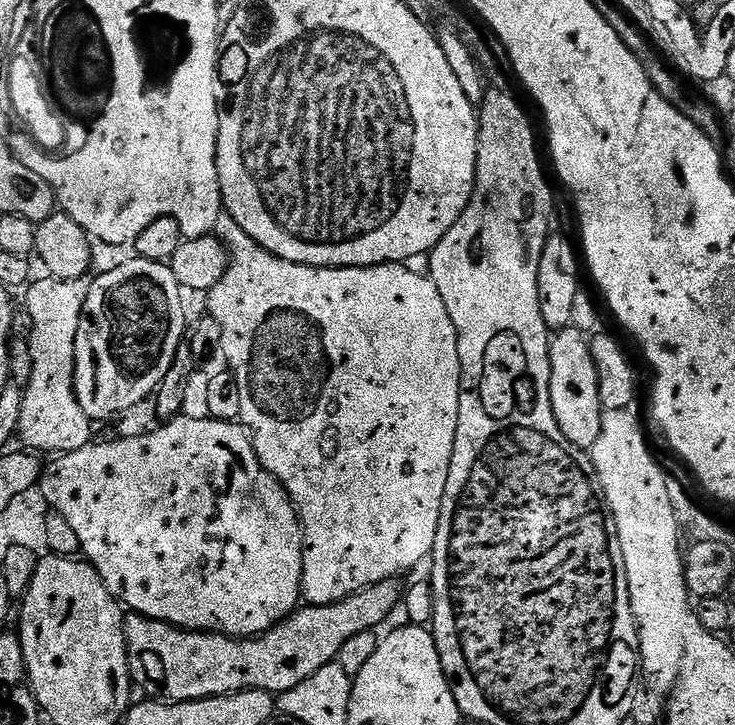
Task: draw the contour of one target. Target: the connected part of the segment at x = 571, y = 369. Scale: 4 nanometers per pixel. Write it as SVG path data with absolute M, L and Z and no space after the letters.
M571 326L559 329L548 345L550 354L550 402L556 425L574 446L591 450L602 428L602 409L598 394L598 372L589 337Z

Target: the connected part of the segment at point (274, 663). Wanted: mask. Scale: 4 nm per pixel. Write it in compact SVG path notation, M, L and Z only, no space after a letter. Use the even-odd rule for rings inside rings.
M393 578L383 580L377 584L371 584L368 588L362 588L359 592L351 592L346 598L342 598L333 604L308 604L307 606L297 607L295 612L290 613L280 624L275 624L269 632L263 632L260 636L246 636L237 638L235 636L223 636L221 632L189 632L186 628L176 628L172 624L167 624L161 620L152 620L149 616L139 616L134 611L129 611L124 618L124 637L126 638L126 650L128 651L128 669L132 675L133 685L144 692L149 692L149 697L159 698L164 702L187 702L190 700L209 700L211 696L233 696L235 692L270 692L279 694L286 690L294 690L298 682L306 682L310 674L322 670L322 666L333 663L339 657L342 646L354 638L354 634L362 634L379 629L379 624L391 614L392 611L399 609L402 604L402 584L401 581Z

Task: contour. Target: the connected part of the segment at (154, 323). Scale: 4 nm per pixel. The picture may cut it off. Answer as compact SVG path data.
M131 259L89 283L78 322L74 370L76 397L84 413L93 422L120 416L138 407L147 396L149 399L159 388L162 378L166 378L170 362L174 362L174 354L186 336L184 300L180 297L182 289L171 267L160 260Z

